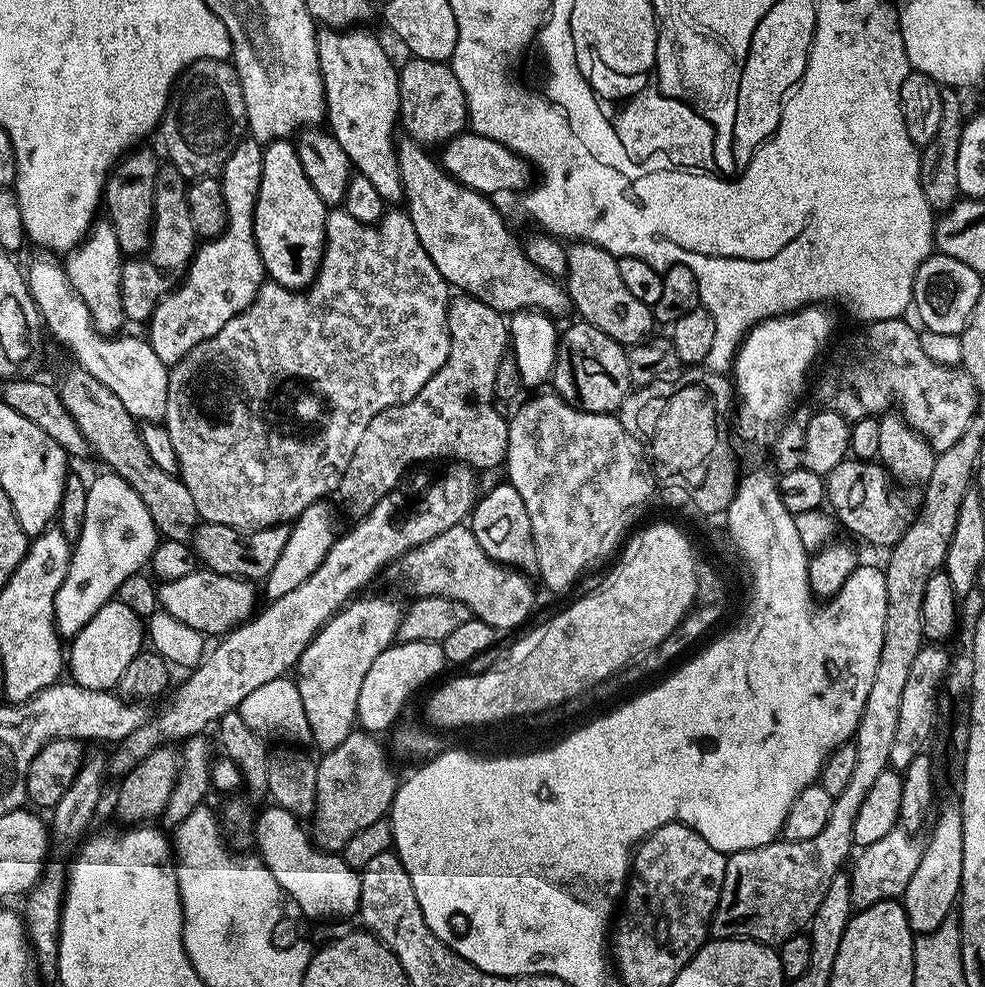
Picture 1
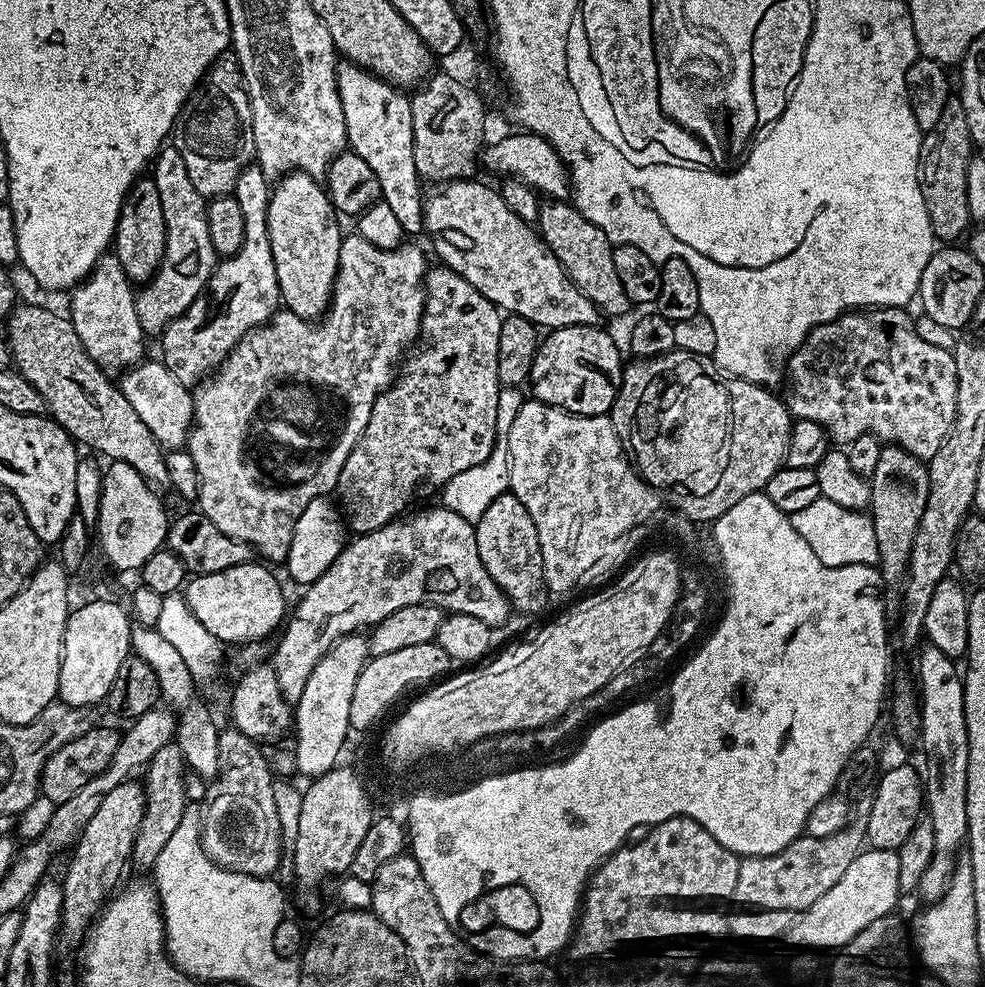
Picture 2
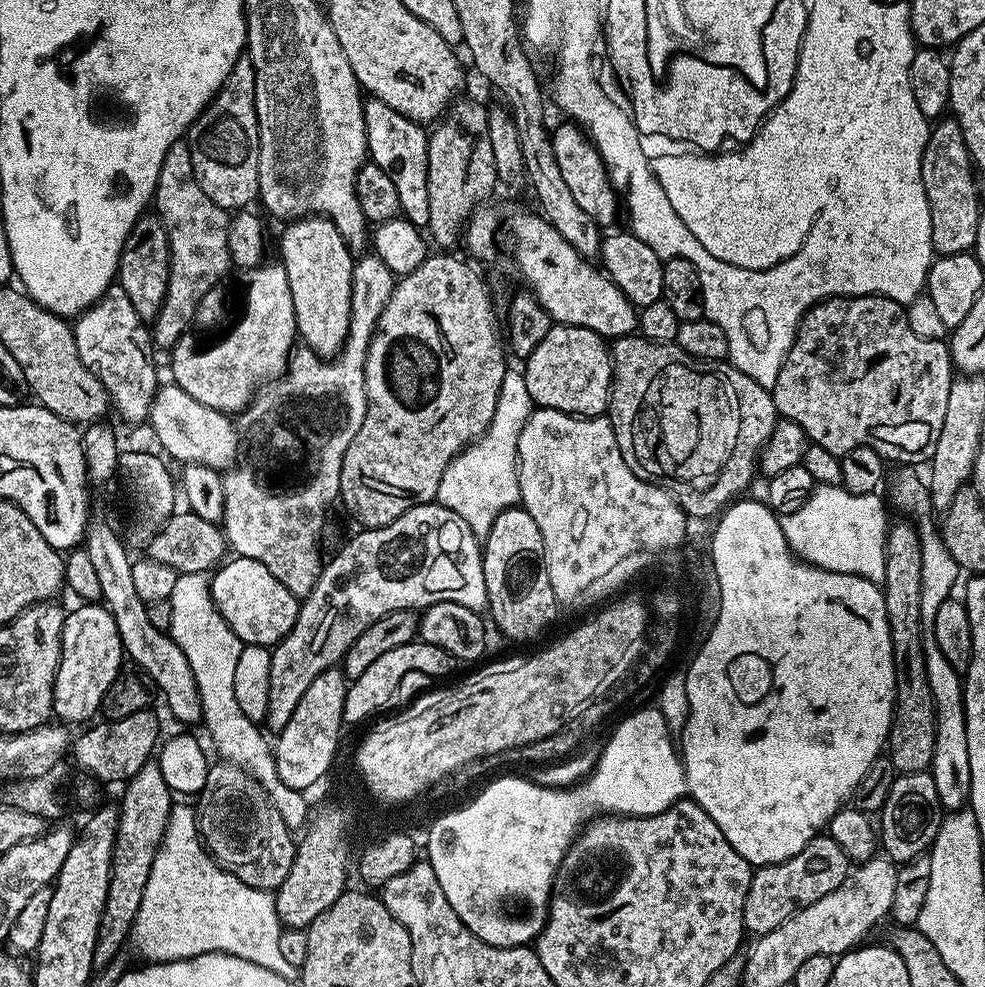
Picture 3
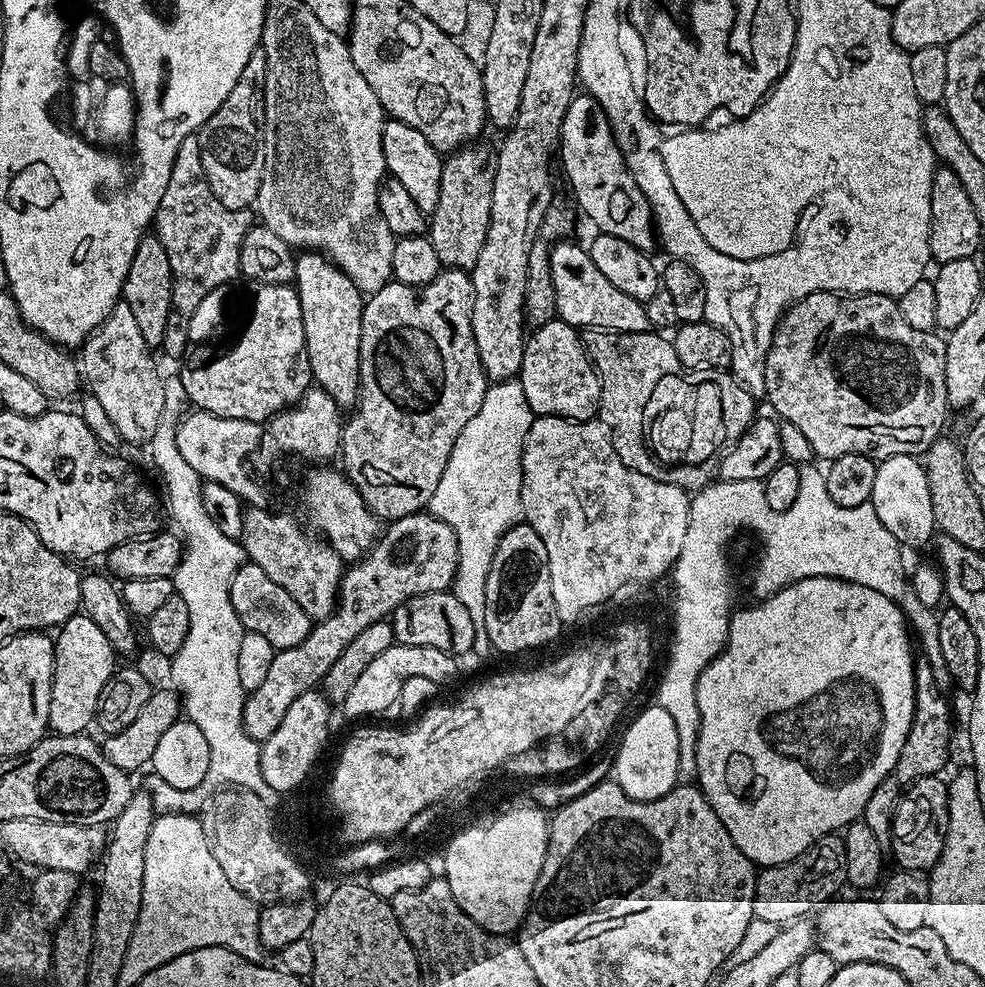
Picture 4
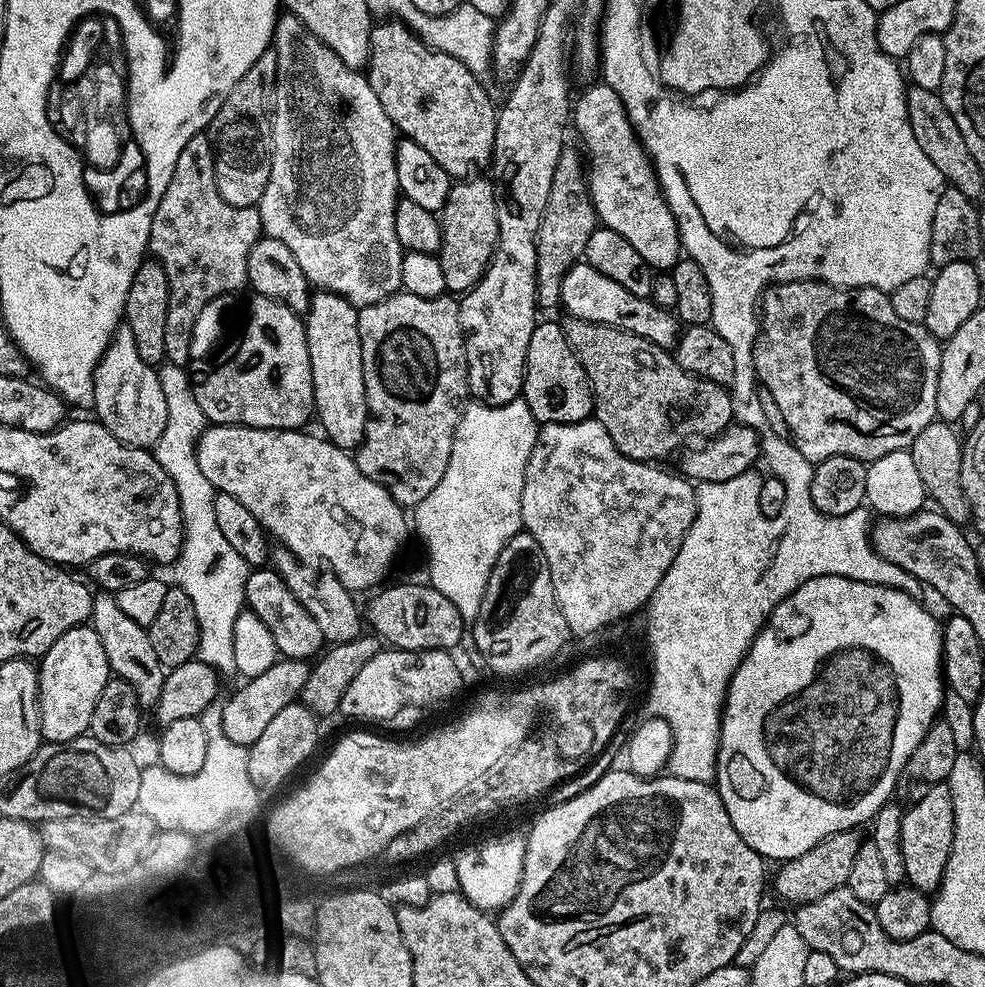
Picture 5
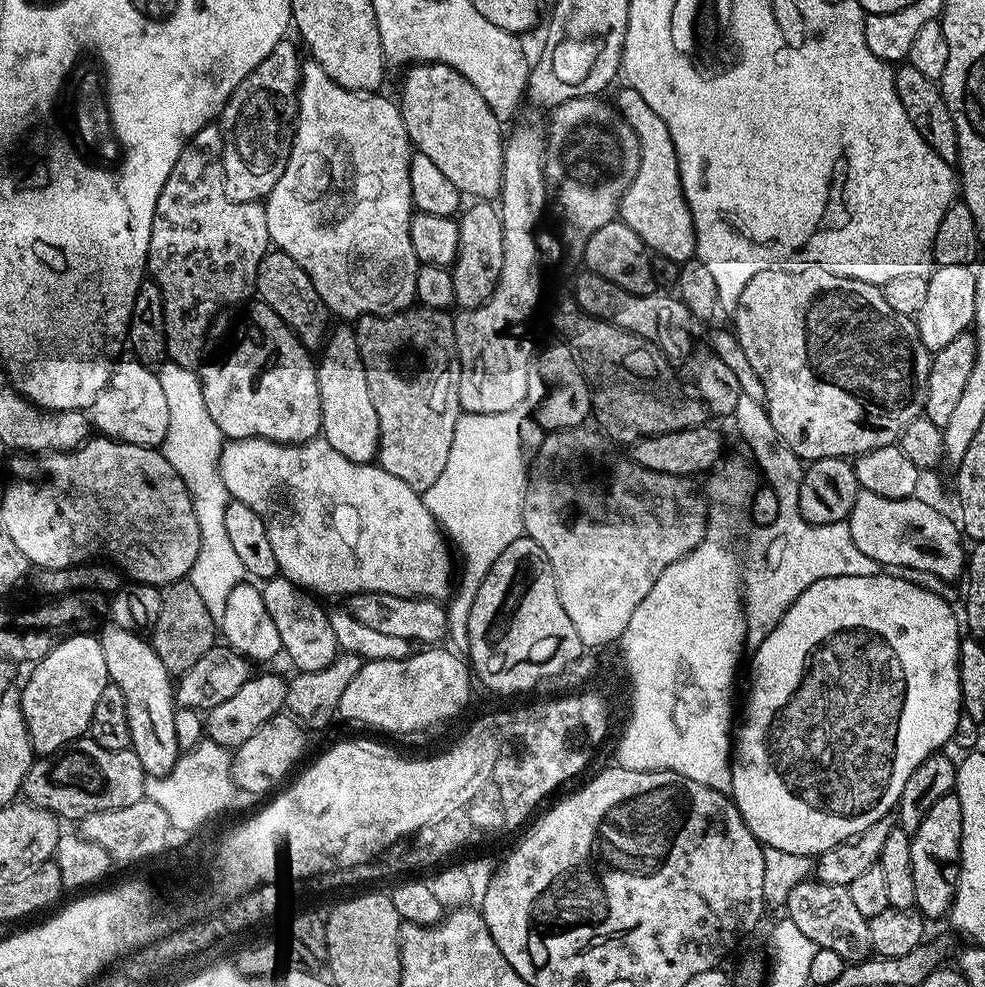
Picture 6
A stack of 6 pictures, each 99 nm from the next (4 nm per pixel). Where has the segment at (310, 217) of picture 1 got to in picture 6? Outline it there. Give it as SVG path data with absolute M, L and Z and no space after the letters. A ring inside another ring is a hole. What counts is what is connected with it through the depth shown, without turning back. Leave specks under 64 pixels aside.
M333 327L329 331L318 356L316 377L320 395L322 439L330 442L330 446L334 446L338 454L350 458L350 462L373 463L380 445L378 414L374 410L374 402L370 399L370 386L366 386L366 370L362 354L356 341L356 333L351 327Z

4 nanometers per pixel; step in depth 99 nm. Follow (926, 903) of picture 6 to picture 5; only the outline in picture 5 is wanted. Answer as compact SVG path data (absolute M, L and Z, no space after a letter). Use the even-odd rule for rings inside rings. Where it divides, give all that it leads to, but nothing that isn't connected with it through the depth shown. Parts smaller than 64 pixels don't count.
M947 783L935 784L907 805L902 818L902 862L906 866L905 881L920 892L935 893L944 877L953 842L954 798L950 798Z

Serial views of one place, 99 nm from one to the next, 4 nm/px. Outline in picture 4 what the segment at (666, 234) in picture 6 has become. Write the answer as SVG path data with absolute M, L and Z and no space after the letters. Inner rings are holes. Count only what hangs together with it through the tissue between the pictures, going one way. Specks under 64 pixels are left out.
M577 94L572 97L560 127L558 164L564 167L564 176L572 187L575 207L581 213L584 211L601 233L622 238L645 253L651 253L652 247L657 247L658 229L654 223L652 203L646 194L642 194L626 166L624 155L616 145L607 111L593 96Z

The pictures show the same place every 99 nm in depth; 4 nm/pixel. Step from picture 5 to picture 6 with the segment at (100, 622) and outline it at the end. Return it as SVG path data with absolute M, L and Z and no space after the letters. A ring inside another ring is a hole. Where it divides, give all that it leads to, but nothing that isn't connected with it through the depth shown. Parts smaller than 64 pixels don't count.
M108 622L99 629L98 639L106 657L106 670L111 683L117 684L126 694L130 718L132 751L138 754L149 777L167 776L182 755L176 729L177 703L174 699L174 677L162 666L162 658L152 649L151 639L141 633L122 630L122 626Z

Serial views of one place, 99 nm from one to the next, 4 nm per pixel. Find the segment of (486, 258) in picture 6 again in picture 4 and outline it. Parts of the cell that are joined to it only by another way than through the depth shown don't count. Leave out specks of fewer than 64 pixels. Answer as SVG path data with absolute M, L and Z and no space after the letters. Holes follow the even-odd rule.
M480 143L457 148L442 163L438 206L434 206L430 213L426 235L438 254L438 262L445 269L457 268L459 272L471 273L486 242L486 230L490 226L490 198L494 198L496 152Z

